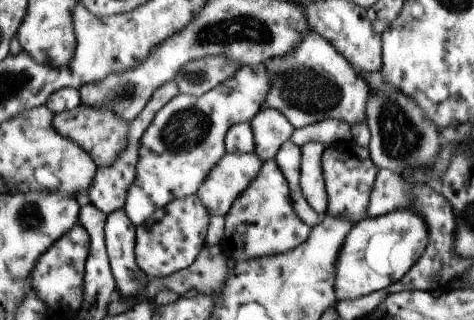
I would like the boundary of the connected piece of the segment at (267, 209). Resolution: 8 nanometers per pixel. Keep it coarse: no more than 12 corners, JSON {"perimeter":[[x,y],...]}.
{"perimeter":[[274,159],[224,215],[224,257],[285,253],[310,227]]}

